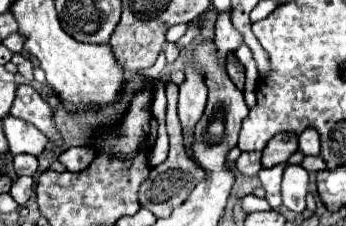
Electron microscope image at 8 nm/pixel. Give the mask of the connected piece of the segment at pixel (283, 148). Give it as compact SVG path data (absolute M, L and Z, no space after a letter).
M279 133L263 149L263 167L275 167L287 163L287 159L297 151L297 135L295 133Z

